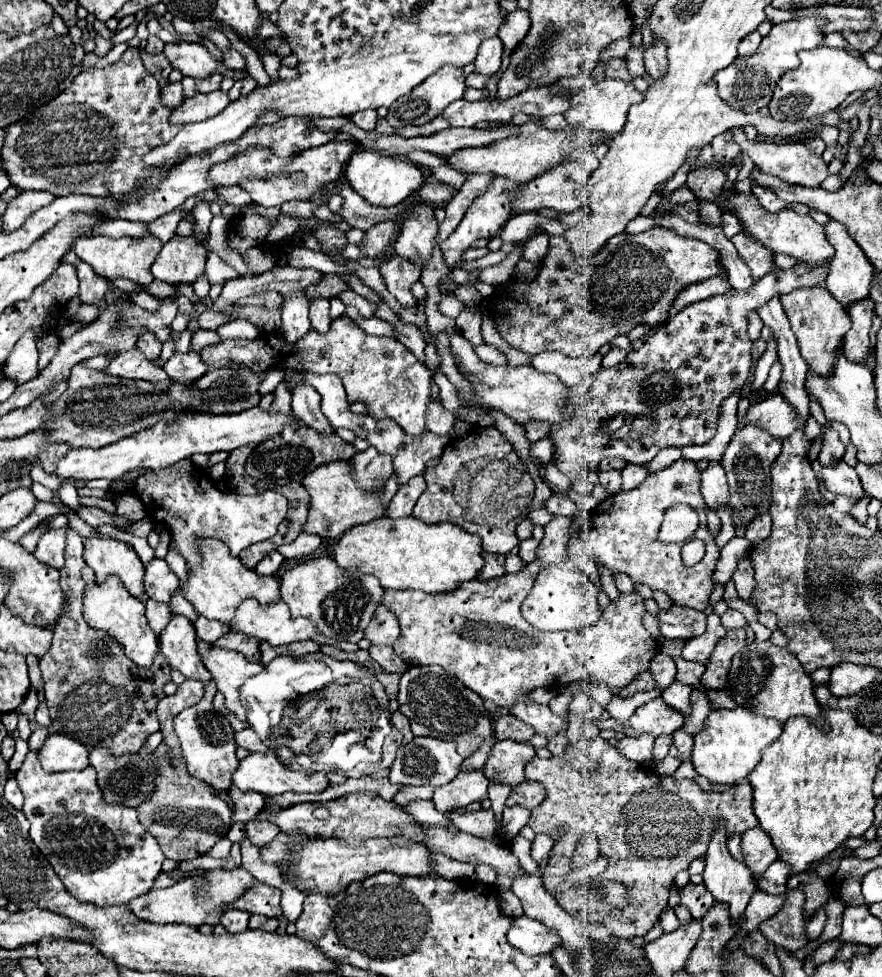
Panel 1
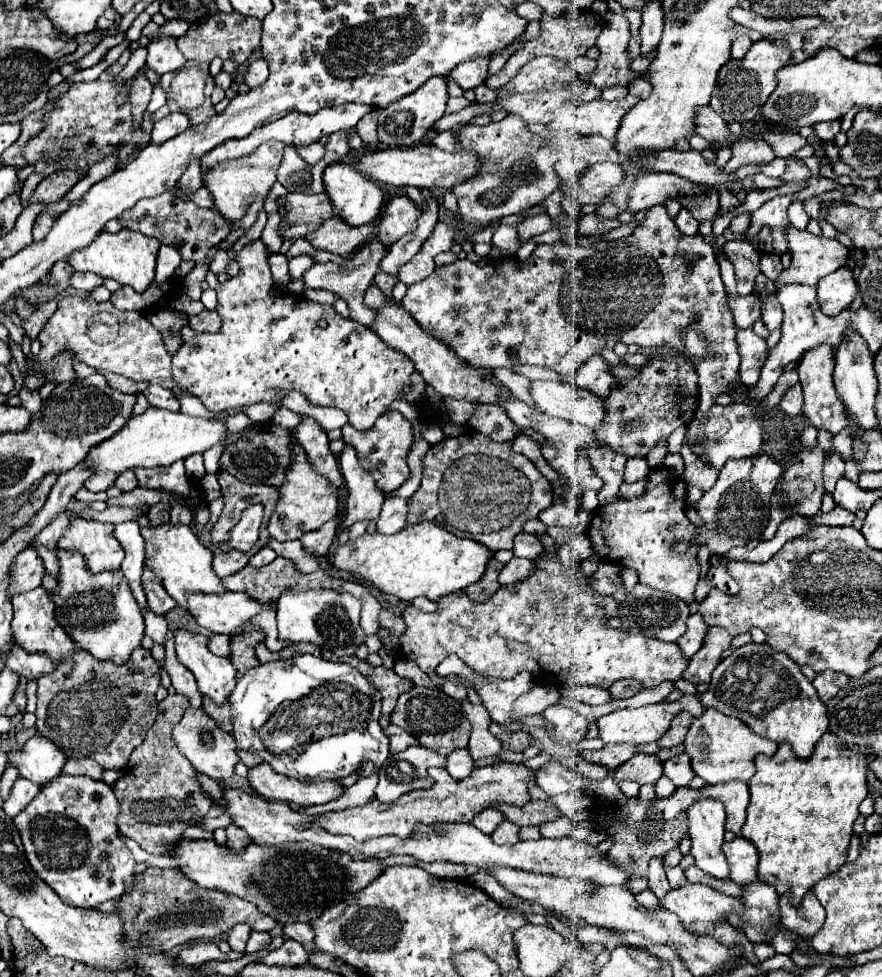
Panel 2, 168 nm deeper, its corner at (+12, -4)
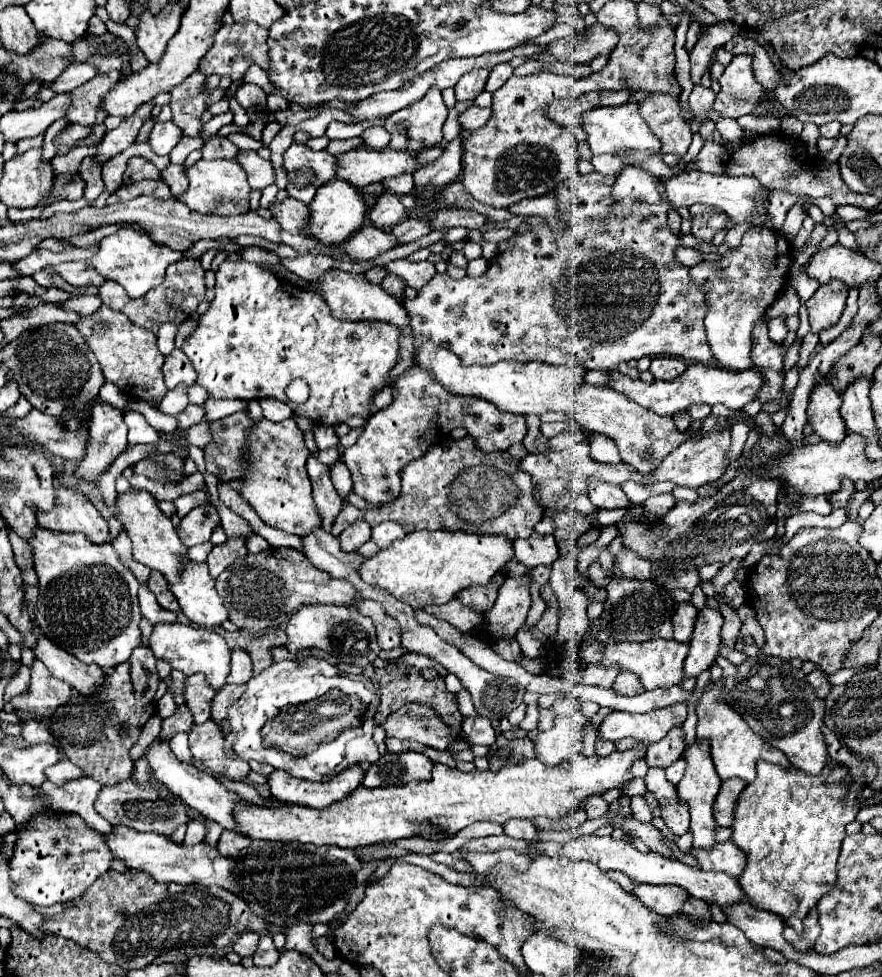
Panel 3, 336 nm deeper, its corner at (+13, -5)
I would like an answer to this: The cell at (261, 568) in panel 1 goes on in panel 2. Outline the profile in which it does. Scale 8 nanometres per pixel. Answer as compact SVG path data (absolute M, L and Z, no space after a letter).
M265 546L265 548L261 548L261 550L249 560L249 564L251 564L251 566L265 566L265 564L273 562L275 558L277 558L277 554L275 554L269 546Z

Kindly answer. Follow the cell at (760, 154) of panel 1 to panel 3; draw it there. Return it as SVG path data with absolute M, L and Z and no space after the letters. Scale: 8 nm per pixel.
M700 83L694 85L694 89L688 97L688 105L696 113L694 119L704 123L706 121L706 111L712 109L712 103L714 103L714 91L710 87L702 87Z

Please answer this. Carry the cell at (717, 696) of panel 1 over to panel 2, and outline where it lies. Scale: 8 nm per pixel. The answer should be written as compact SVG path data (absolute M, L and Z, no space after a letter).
M683 694L679 700L667 704L667 702L659 702L659 704L649 704L649 706L641 706L637 710L617 710L611 712L603 718L597 720L599 726L599 738L605 744L617 744L617 742L631 742L631 744L649 744L649 742L657 742L667 730L671 720L679 714L679 712L691 712L693 716L701 716L705 712L705 706L699 702L697 696L693 694Z

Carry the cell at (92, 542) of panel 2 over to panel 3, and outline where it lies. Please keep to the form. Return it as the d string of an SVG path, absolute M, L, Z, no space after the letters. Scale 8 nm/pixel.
M58 487L54 509L40 513L38 525L52 531L84 531L94 543L108 541L108 523L78 489Z

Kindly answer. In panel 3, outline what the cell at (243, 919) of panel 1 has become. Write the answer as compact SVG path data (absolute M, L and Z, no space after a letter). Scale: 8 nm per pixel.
M242 933L242 937L238 937L238 941L234 943L234 951L240 955L240 957L252 957L256 947L258 947L258 939L260 935L258 933Z

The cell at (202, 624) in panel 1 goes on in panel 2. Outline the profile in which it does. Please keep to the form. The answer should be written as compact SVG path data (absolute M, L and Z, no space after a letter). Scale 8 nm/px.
M211 634L207 648L217 656L229 656L229 636L223 634Z

